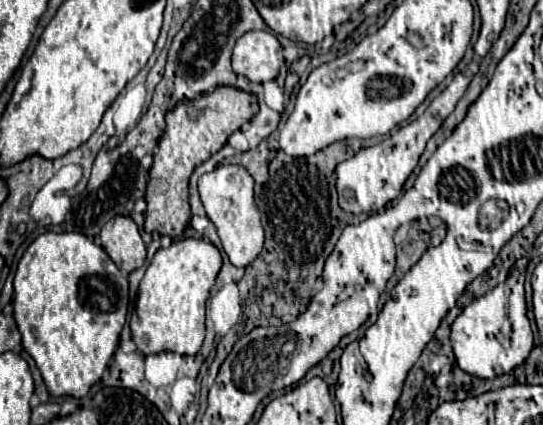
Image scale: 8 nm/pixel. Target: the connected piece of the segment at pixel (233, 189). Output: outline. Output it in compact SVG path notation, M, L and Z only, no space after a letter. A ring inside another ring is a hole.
M223 165L211 173L205 173L197 181L197 189L201 195L201 203L207 211L207 217L217 227L217 235L221 239L223 251L235 267L247 267L263 249L265 233L261 227L259 211L253 201L253 181L251 175L239 165ZM227 213L233 217L227 219Z

